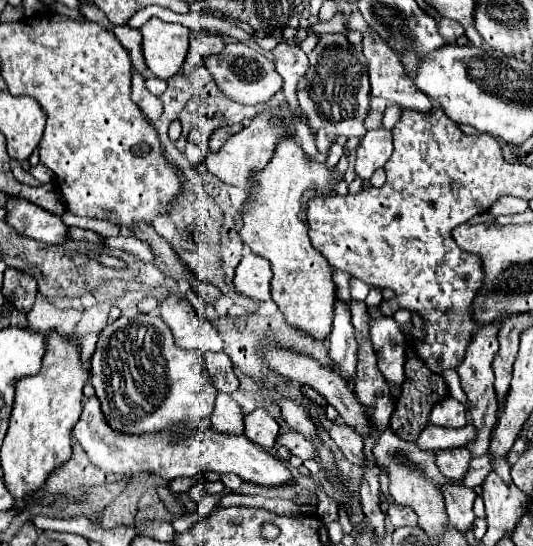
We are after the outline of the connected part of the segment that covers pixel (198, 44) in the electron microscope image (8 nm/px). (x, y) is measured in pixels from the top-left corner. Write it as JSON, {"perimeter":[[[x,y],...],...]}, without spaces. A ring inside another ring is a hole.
{"perimeter":[[[198,33],[198,37],[194,37],[190,41],[190,51],[186,57],[186,65],[196,67],[196,65],[204,65],[206,55],[212,53],[220,53],[224,49],[224,37],[216,35],[216,33]]]}

